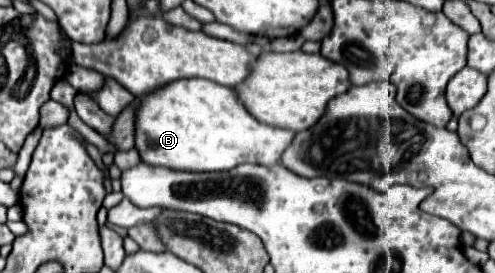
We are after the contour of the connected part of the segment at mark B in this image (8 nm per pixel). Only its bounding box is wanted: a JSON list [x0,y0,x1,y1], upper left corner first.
[134,81,294,171]

